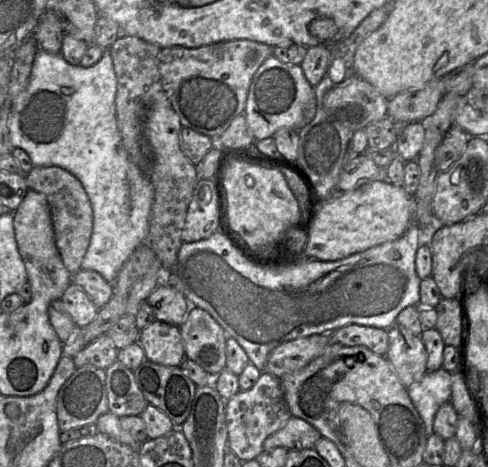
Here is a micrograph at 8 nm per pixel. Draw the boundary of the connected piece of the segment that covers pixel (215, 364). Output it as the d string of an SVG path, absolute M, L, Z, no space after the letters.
M191 309L179 325L185 357L198 364L210 376L226 368L225 331L205 310Z

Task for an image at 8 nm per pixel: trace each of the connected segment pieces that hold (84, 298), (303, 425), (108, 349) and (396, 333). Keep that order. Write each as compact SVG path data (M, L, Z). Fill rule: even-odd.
M73 282L67 286L60 300L64 304L64 309L78 327L89 324L99 310L89 295Z
M291 416L276 432L268 436L264 443L264 450L274 447L284 447L288 450L302 450L313 448L321 438L319 431L307 421Z
M103 334L80 350L73 357L73 361L76 367L92 365L106 369L117 360L117 353L118 349L110 338L107 334Z
M396 324L392 325L388 330L389 347L385 355L391 364L399 380L405 387L419 382L427 371L427 351L420 335L414 335Z

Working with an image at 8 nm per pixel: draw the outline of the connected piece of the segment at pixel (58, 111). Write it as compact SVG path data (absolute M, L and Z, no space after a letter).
M39 49L35 55L26 88L11 102L8 120L9 142L13 148L23 149L33 166L58 166L72 173L82 184L93 211L90 243L81 269L98 272L113 283L138 245L146 241L154 190L126 151L116 120L117 79L109 49L93 66L71 65L62 54L50 54Z

